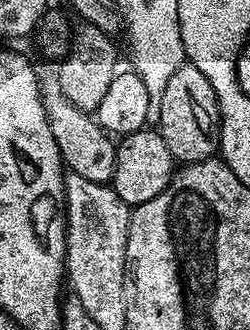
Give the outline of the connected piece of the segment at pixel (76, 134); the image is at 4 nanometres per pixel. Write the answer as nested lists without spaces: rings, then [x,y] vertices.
[[[52,73],[40,75],[41,99],[51,124],[51,136],[55,136],[55,144],[59,144],[62,163],[68,169],[92,183],[106,185],[113,179],[117,147],[114,139],[101,129],[96,117],[86,111],[75,108],[69,100],[61,95],[57,87],[56,77]]]

